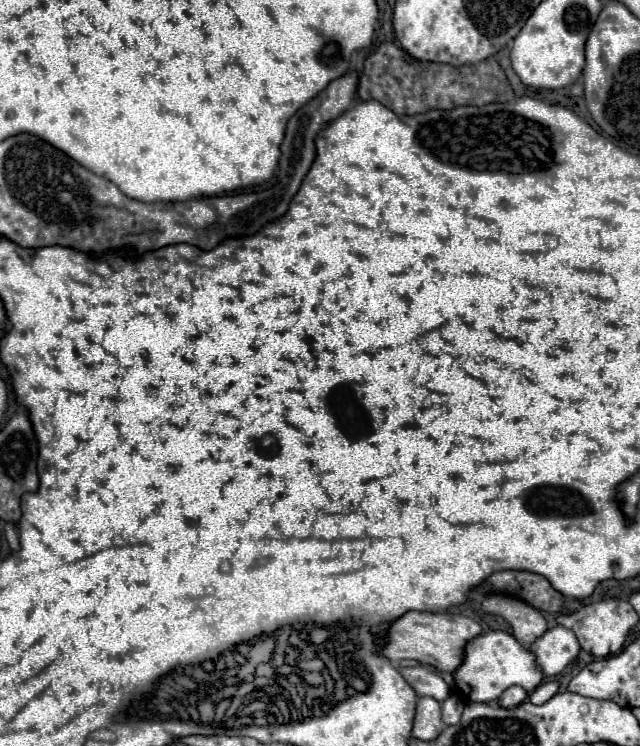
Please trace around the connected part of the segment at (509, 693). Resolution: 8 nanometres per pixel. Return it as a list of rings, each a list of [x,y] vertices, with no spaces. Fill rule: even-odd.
[[[508,687],[508,689],[500,695],[498,703],[500,703],[502,707],[516,707],[516,705],[520,705],[522,701],[526,701],[526,697],[528,697],[528,693],[526,693],[522,687]]]

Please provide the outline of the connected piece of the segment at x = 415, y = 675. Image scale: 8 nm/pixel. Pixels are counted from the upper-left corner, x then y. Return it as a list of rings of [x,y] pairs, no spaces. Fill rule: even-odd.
[[[406,667],[402,669],[402,677],[416,689],[418,697],[434,697],[442,703],[444,699],[448,699],[448,695],[452,695],[448,683],[440,675],[432,673],[428,667]]]

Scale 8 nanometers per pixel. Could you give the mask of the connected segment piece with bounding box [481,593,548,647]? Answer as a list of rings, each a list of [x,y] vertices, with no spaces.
[[[488,593],[481,602],[485,613],[500,616],[510,625],[514,631],[514,637],[524,645],[530,647],[538,637],[546,633],[546,619],[538,609],[516,598],[500,597],[494,593]]]

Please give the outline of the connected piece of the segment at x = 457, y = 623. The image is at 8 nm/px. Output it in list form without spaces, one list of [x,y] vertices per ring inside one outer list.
[[[410,611],[404,617],[400,617],[388,633],[388,645],[382,649],[382,653],[392,661],[402,661],[402,659],[414,659],[424,665],[432,665],[434,669],[442,673],[454,673],[460,663],[464,661],[466,655],[466,645],[482,635],[480,623],[476,623],[470,617],[464,615],[452,615],[452,613],[420,613],[420,611]]]

